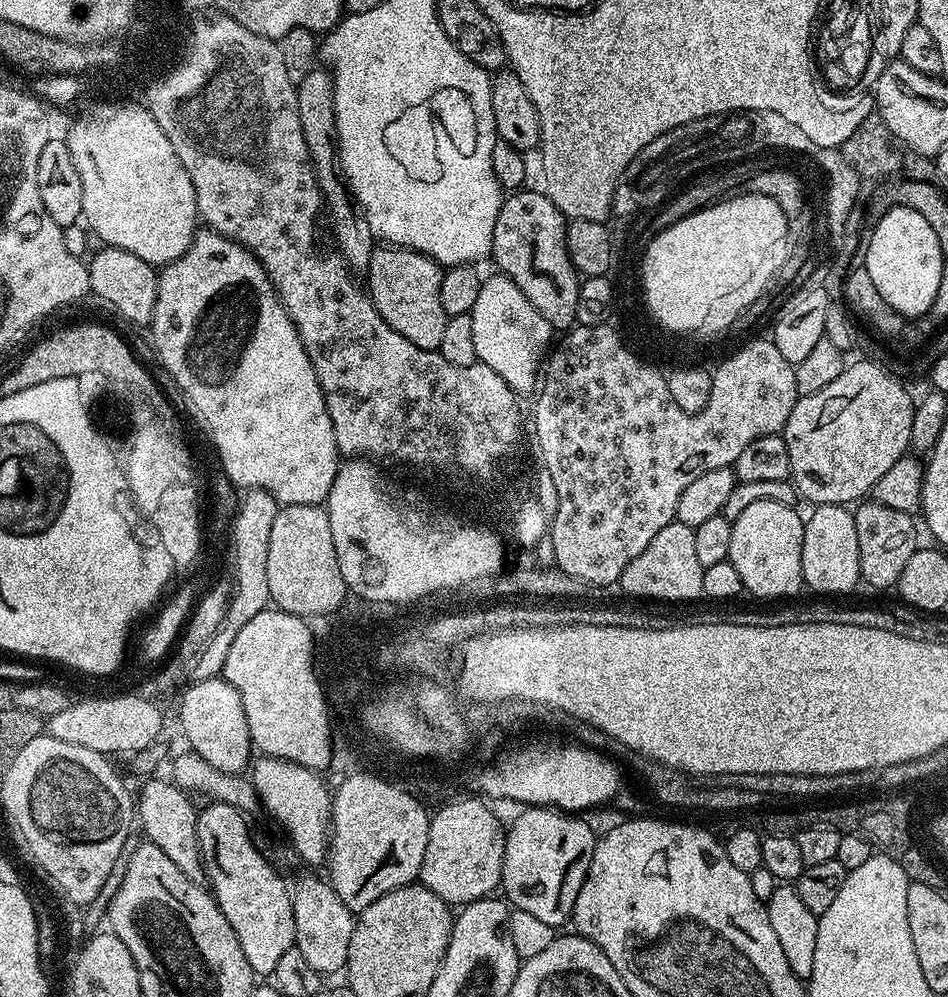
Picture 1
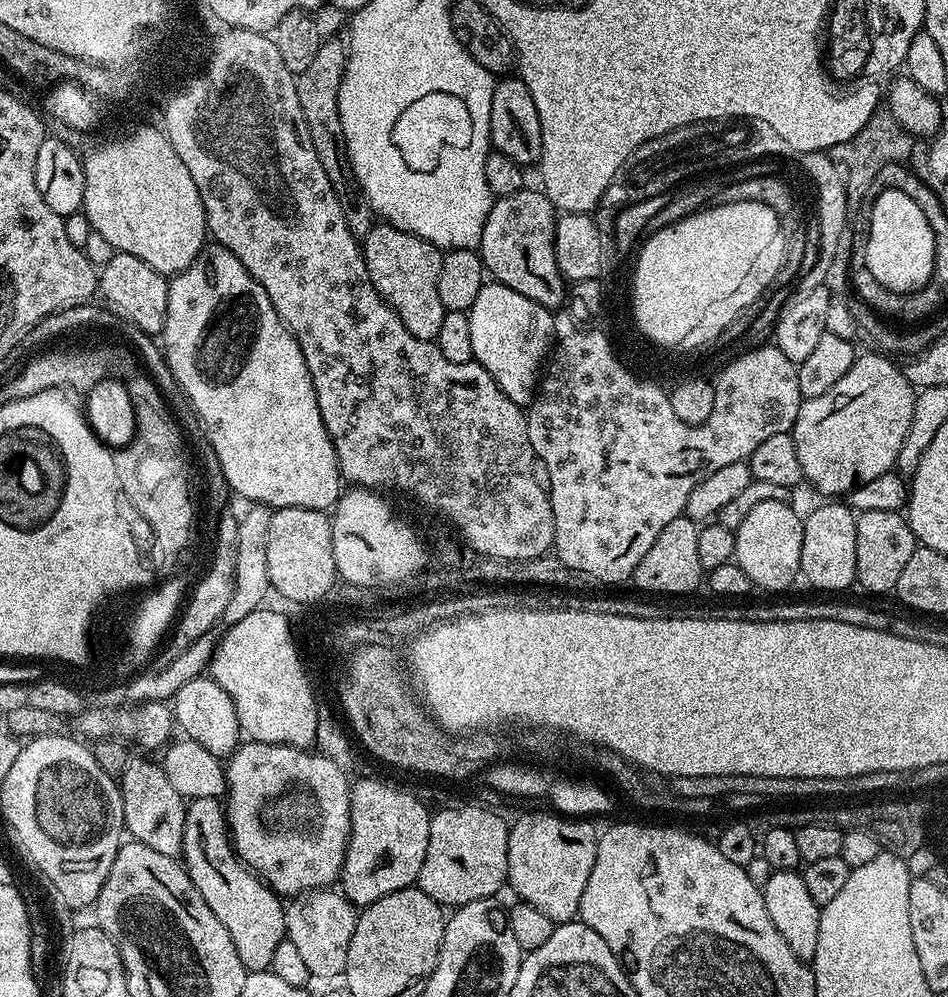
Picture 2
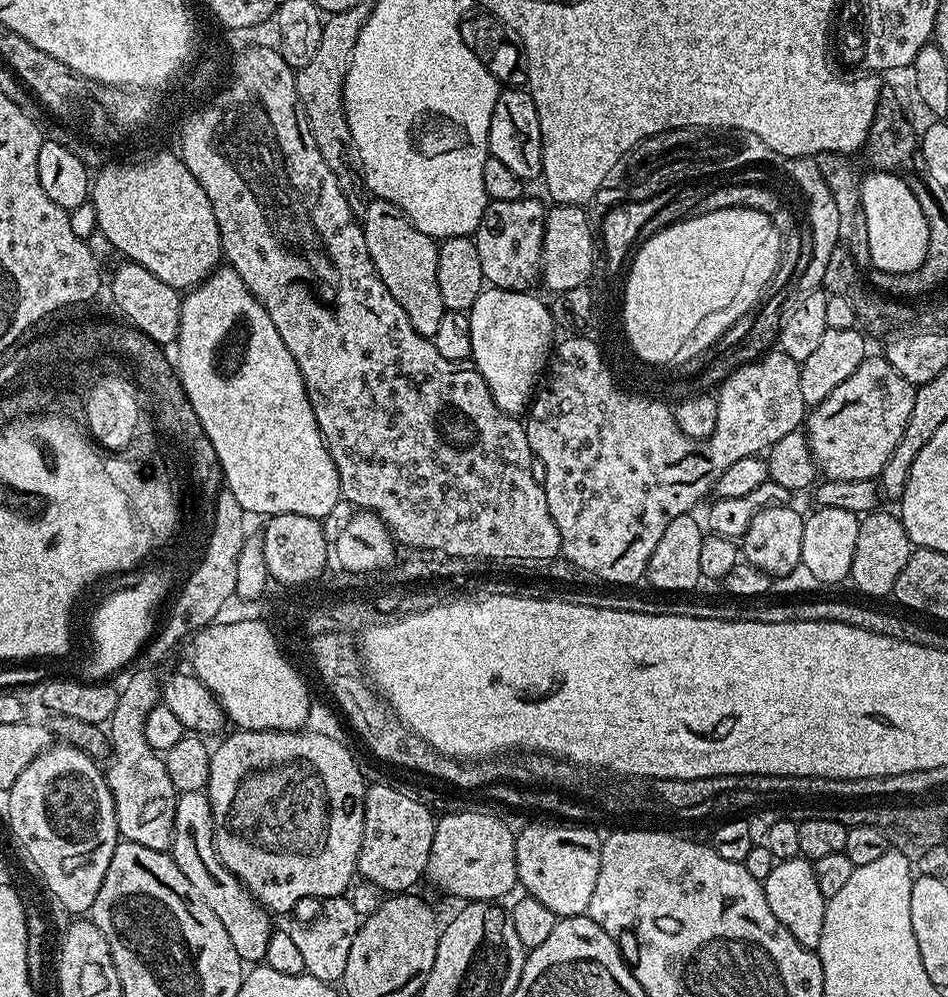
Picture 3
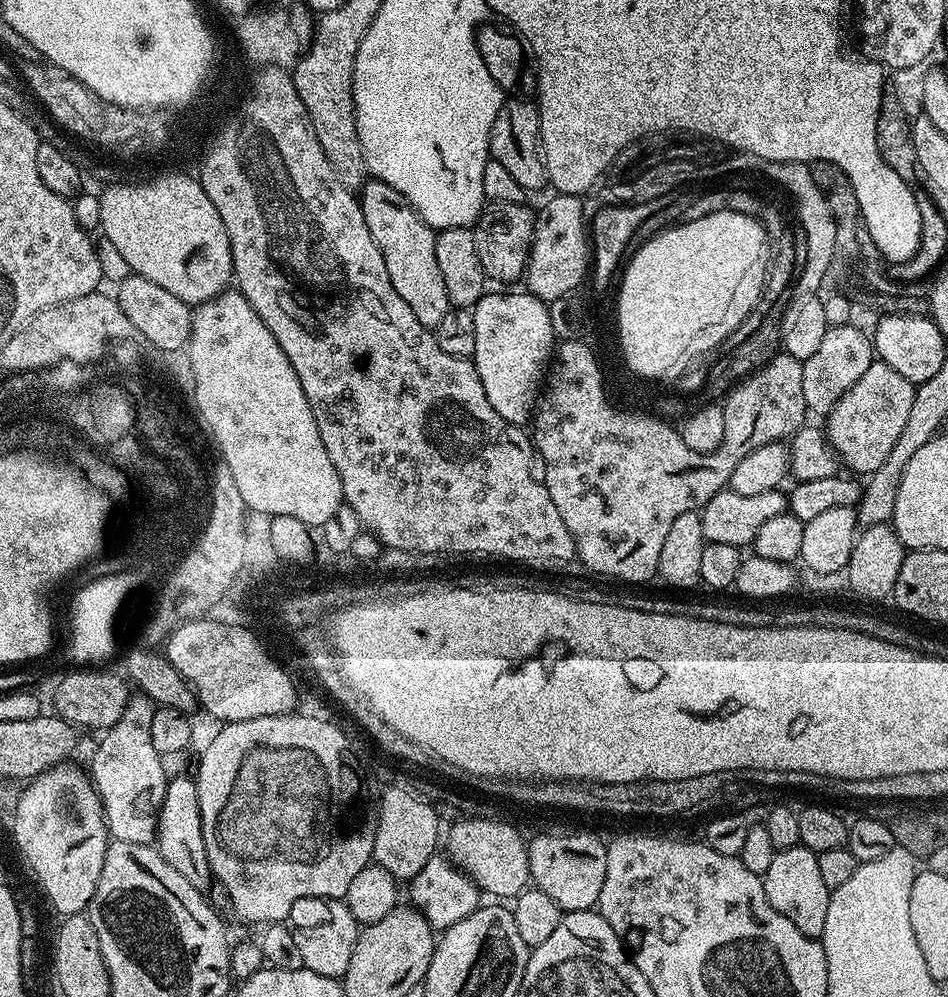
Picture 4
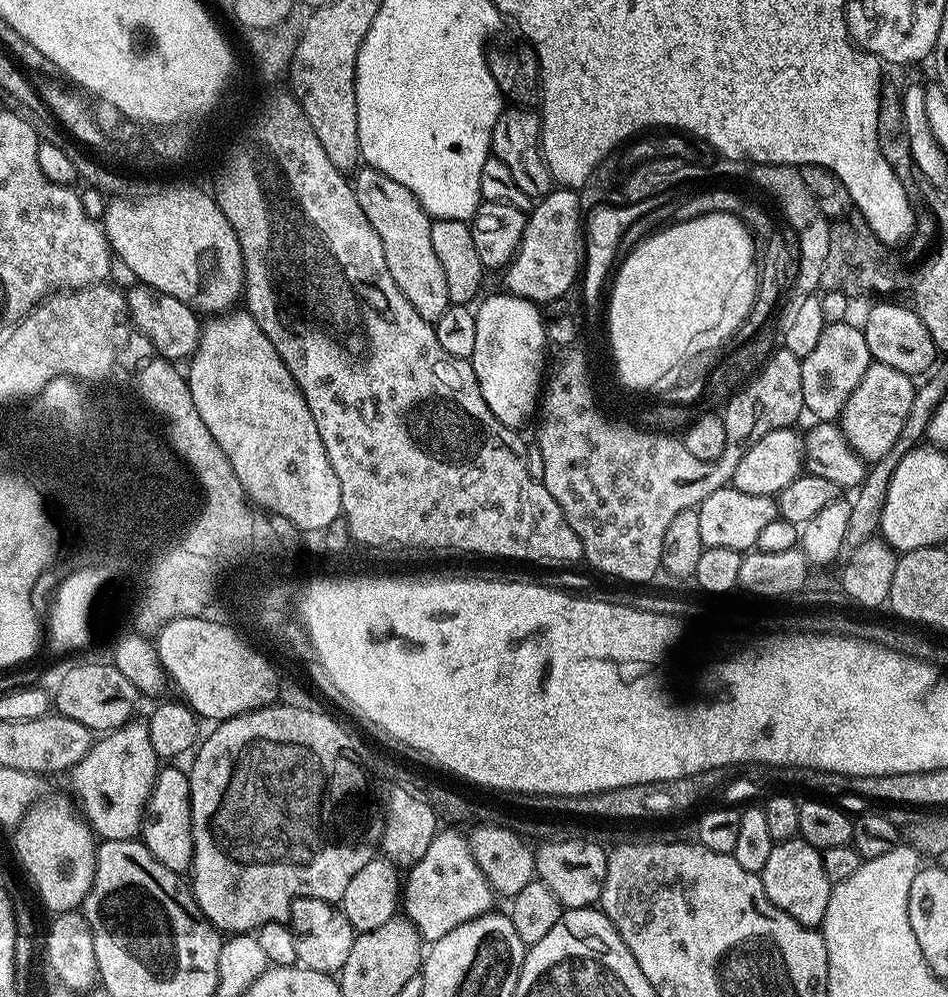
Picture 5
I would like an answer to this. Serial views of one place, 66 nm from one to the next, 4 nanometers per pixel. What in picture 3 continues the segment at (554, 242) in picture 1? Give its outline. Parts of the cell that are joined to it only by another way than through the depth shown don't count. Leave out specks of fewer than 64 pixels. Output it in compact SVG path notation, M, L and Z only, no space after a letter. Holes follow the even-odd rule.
M521 198L510 202L493 200L484 211L482 222L476 227L474 239L478 246L478 259L482 262L482 274L491 287L527 292L532 283L541 279L542 242L548 213L545 205L536 200Z

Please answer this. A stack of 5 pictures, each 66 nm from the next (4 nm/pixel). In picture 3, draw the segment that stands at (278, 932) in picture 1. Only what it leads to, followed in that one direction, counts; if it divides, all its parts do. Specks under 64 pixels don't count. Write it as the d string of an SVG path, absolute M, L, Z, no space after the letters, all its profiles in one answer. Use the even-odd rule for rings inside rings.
M207 791L181 792L177 795L170 855L178 870L186 874L190 886L194 886L198 894L202 894L202 902L206 902L206 906L214 910L218 922L226 926L226 935L234 945L234 950L238 950L241 960L263 961L266 946L269 945L274 931L273 917L267 908L263 908L248 893L240 879L230 870L226 870L226 866L218 858L216 849L212 847L212 815Z

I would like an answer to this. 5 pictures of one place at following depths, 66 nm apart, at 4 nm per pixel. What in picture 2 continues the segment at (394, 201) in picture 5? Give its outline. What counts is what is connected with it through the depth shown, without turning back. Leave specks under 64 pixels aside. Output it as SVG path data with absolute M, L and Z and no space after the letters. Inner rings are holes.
M387 222L373 223L362 238L362 247L374 290L378 290L380 297L392 307L394 314L398 314L402 326L406 326L414 338L435 341L445 313L442 298L438 298L438 270L442 270L444 252Z

